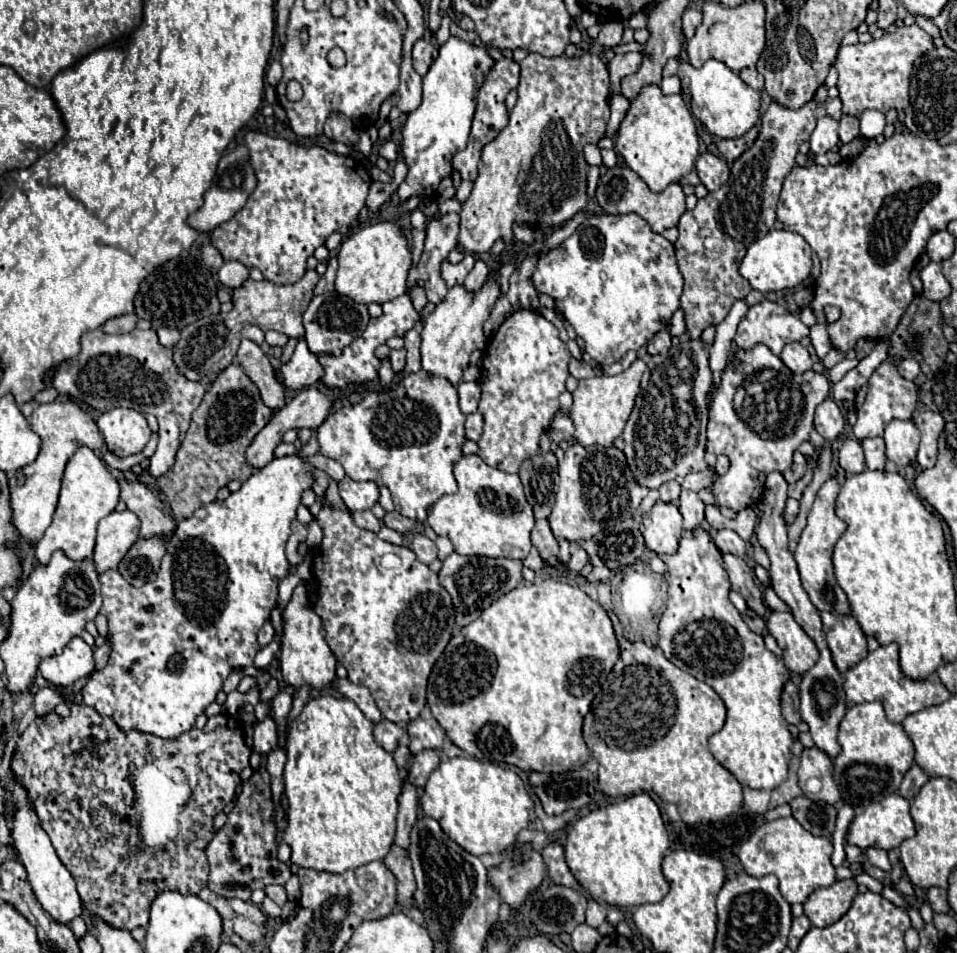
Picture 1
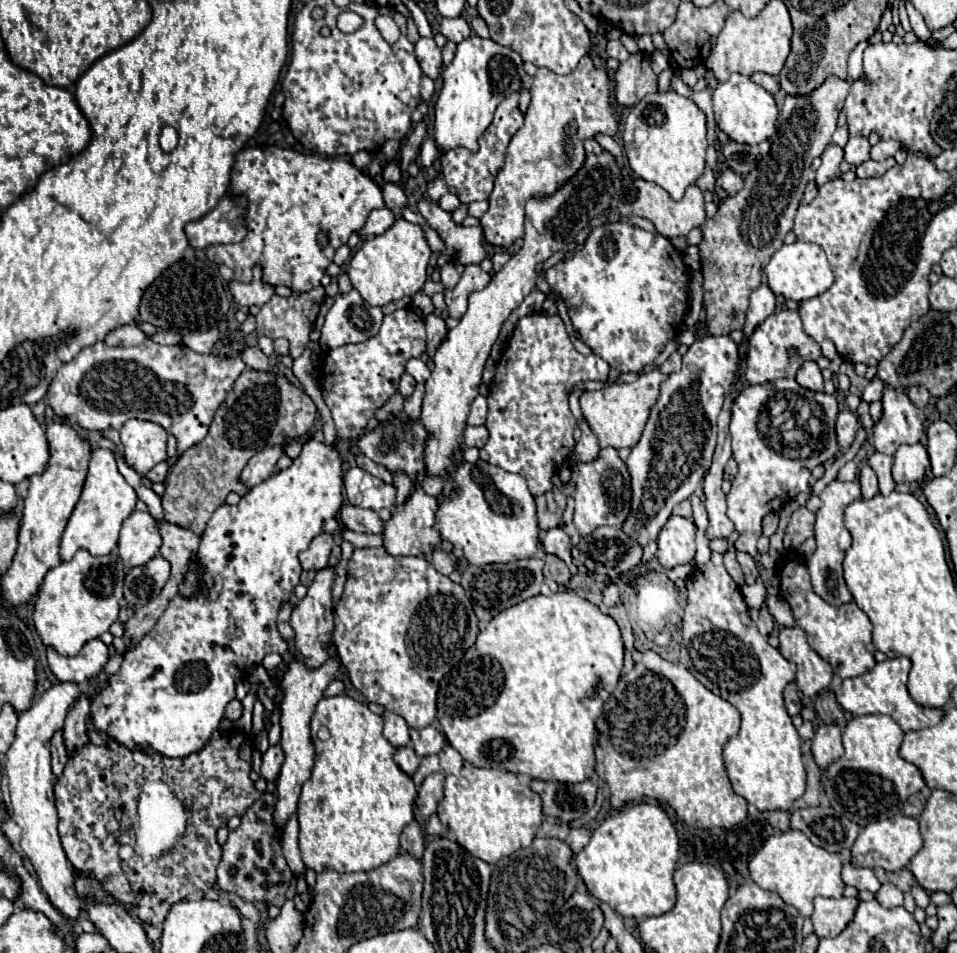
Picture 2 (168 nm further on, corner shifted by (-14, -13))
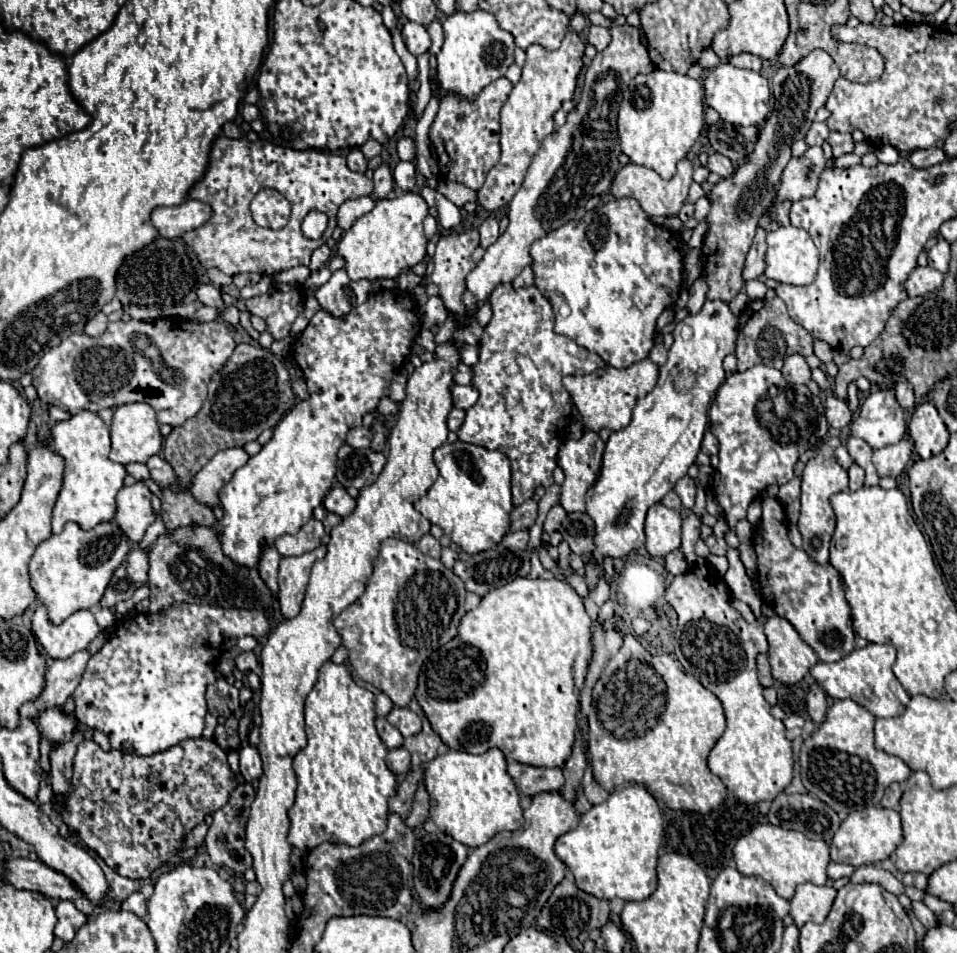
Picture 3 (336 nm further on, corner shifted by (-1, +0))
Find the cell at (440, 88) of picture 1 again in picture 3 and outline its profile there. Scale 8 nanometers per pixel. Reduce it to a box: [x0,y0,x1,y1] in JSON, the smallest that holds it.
[436,12,514,98]

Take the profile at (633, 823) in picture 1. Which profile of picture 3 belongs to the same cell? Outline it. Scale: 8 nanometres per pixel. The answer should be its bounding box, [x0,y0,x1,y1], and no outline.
[556,786,664,900]

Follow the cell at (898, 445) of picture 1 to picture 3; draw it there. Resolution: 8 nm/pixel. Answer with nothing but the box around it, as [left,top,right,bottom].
[874,438,912,478]

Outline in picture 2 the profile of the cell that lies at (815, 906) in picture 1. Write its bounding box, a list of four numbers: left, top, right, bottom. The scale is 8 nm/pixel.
[811,897,859,937]

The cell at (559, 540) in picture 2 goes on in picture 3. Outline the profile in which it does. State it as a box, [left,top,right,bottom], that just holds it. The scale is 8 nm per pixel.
[544,504,566,534]

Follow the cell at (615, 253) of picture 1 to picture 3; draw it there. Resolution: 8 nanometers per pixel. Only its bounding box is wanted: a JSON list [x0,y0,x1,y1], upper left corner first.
[530,198,684,368]

